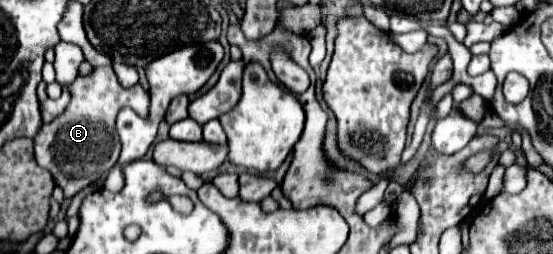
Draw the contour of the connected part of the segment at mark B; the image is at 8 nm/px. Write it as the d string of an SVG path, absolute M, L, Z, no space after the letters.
M96 67L92 69L90 75L82 77L78 75L70 85L70 103L64 109L62 115L58 115L52 123L40 127L40 131L34 137L34 155L40 167L44 167L46 171L52 173L54 183L64 191L64 197L74 197L78 191L94 185L102 175L108 173L114 167L114 119L118 115L120 109L124 107L132 107L138 115L146 115L148 105L150 105L150 95L142 89L142 85L134 85L130 89L124 89L112 67Z

